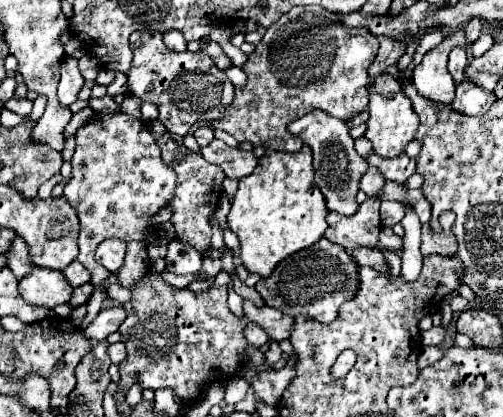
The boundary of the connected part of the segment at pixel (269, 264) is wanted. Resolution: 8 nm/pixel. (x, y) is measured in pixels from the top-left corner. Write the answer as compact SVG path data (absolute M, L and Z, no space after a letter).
M306 145L298 153L266 149L266 153L258 161L256 173L240 179L238 191L232 201L232 209L228 213L228 229L232 233L236 233L240 239L240 257L244 261L244 267L250 273L258 273L260 277L270 277L274 267L282 259L290 257L292 253L296 253L300 249L306 249L306 247L318 243L324 237L324 231L328 229L326 215L328 215L326 201L314 183L312 151Z

